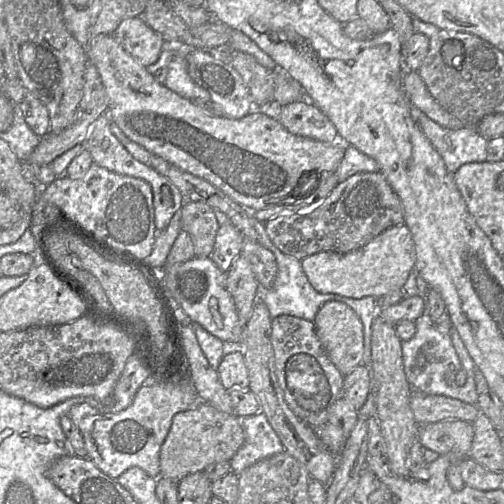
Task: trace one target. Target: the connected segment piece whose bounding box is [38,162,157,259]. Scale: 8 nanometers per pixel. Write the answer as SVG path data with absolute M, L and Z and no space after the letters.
M93 162L83 178L60 175L47 186L38 186L39 190L47 201L109 245L128 250L138 258L145 259L151 254L157 230L153 192L146 181L116 174Z

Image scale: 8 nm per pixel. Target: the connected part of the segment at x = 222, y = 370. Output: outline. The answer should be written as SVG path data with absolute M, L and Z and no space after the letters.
M224 344L224 356L217 368L222 386L230 391L249 390L248 370L240 344Z

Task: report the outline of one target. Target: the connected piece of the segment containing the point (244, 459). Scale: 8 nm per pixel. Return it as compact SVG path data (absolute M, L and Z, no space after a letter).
M263 412L241 418L240 425L244 442L229 461L231 472L237 476L258 461L285 451Z

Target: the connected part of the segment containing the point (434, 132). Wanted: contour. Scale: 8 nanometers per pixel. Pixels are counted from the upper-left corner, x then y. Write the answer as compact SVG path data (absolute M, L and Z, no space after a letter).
M414 106L411 116L440 154L451 174L464 164L486 161L489 141L481 136L475 127L444 128Z

